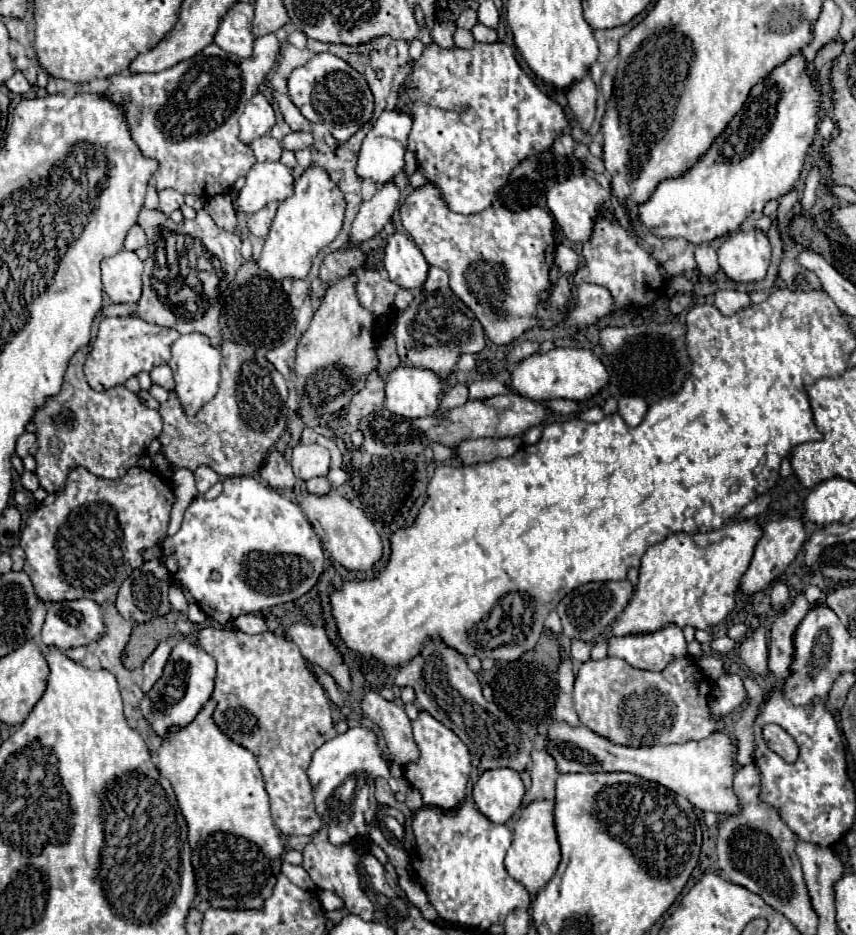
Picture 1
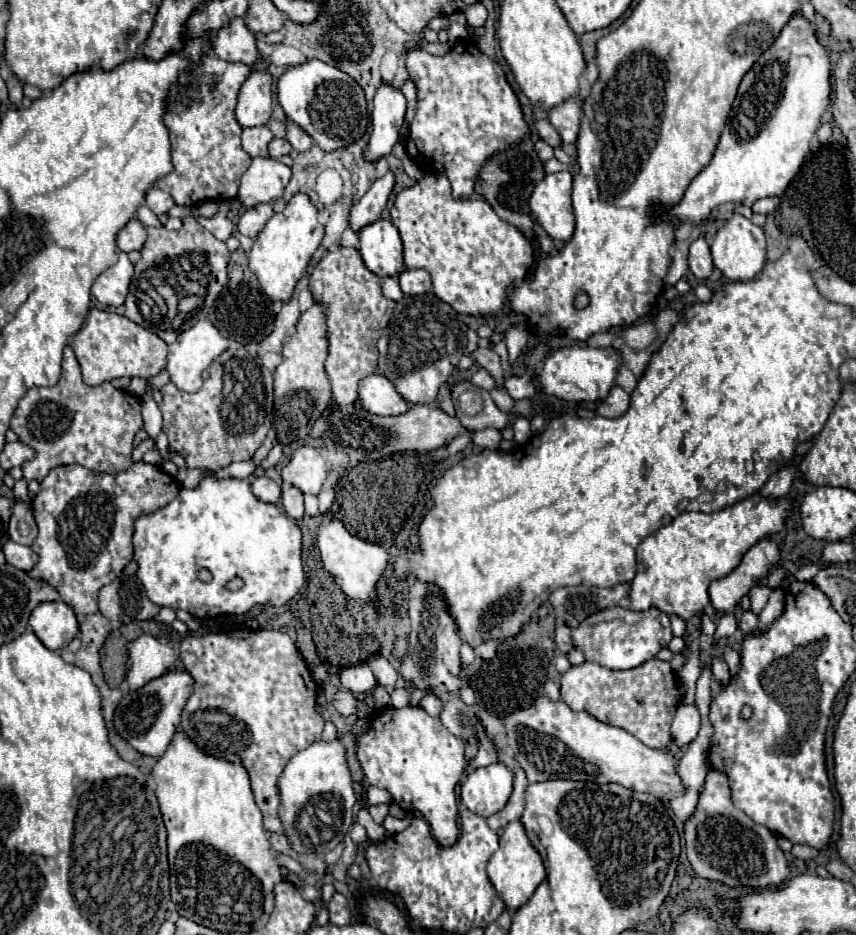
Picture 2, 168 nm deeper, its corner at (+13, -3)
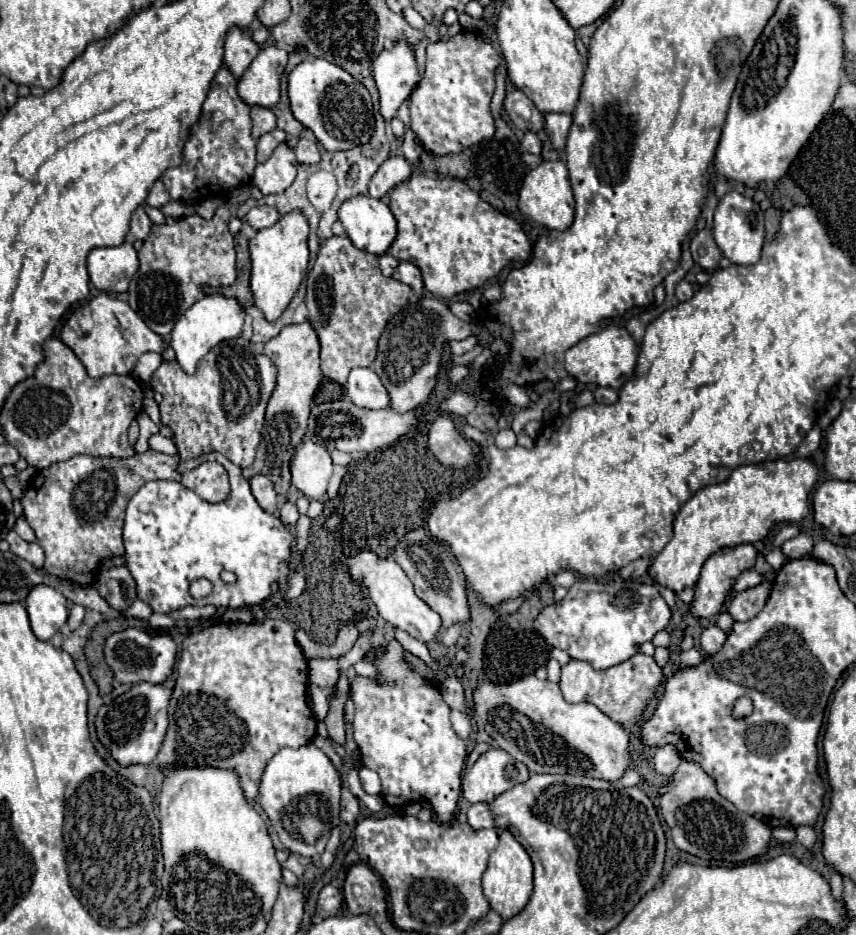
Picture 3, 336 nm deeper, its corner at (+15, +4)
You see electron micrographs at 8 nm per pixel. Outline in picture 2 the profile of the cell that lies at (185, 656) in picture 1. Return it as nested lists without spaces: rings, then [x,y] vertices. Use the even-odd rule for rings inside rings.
[[[174,669],[162,677],[146,683],[142,689],[130,691],[128,695],[122,697],[122,701],[118,703],[118,707],[114,711],[114,727],[116,727],[118,735],[142,755],[162,757],[162,753],[166,751],[166,747],[170,745],[170,741],[176,733],[180,713],[192,693],[192,689],[194,689],[194,679],[186,671]]]

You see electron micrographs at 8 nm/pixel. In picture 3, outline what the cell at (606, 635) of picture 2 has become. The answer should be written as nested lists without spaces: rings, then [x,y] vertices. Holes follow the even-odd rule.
[[[578,580],[562,604],[546,606],[534,620],[534,628],[550,646],[566,650],[574,660],[588,660],[596,670],[606,670],[632,658],[640,646],[664,630],[670,622],[670,608],[656,584],[614,580],[608,584]]]

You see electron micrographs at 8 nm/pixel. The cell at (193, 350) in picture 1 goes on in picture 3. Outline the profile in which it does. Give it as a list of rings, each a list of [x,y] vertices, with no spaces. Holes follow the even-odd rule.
[[[220,294],[214,296],[206,296],[202,300],[198,300],[174,326],[172,334],[170,334],[170,348],[176,352],[176,360],[180,364],[180,368],[186,374],[194,374],[196,364],[200,358],[204,358],[210,348],[214,348],[216,344],[220,344],[222,340],[228,338],[238,338],[240,330],[244,324],[244,312],[238,306],[236,300],[232,298],[224,298]]]

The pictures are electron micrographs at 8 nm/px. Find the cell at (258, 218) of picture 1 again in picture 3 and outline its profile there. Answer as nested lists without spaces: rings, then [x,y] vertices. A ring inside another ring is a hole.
[[[254,206],[250,208],[250,212],[246,214],[246,222],[254,228],[254,230],[262,230],[272,226],[276,220],[280,218],[278,210],[274,206]]]

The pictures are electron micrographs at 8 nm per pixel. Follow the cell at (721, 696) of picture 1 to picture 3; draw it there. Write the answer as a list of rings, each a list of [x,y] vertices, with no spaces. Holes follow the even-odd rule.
[[[718,626],[706,628],[700,636],[700,644],[702,644],[702,650],[704,650],[706,656],[712,656],[712,654],[720,652],[724,642],[726,642],[726,634]]]

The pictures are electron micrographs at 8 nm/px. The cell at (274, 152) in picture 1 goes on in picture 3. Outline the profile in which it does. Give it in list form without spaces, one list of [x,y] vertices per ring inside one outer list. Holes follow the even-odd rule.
[[[254,106],[250,110],[250,118],[252,118],[252,138],[254,140],[258,140],[262,134],[266,134],[266,132],[276,128],[276,116],[268,108]]]

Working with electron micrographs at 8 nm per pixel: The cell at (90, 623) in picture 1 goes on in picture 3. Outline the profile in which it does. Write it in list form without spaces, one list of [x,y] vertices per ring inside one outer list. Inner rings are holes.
[[[34,586],[26,598],[32,632],[40,640],[50,640],[68,620],[68,600],[52,586]]]

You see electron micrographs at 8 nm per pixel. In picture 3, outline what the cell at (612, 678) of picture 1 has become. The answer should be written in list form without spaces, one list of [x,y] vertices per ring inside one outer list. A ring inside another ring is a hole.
[[[642,652],[608,670],[594,670],[590,662],[572,660],[566,666],[562,666],[560,678],[560,690],[566,702],[592,702],[614,722],[622,724],[626,730],[630,730],[644,718],[650,702],[656,698],[662,686],[664,686],[662,668],[654,662],[652,656],[646,656]]]

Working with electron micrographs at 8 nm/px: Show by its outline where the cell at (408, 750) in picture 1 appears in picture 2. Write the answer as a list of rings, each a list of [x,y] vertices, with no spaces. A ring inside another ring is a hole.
[[[346,689],[336,691],[336,693],[334,693],[334,699],[332,699],[332,705],[334,705],[342,715],[352,715],[352,713],[356,713],[356,703],[358,703],[358,699],[356,699],[350,691],[346,691]]]

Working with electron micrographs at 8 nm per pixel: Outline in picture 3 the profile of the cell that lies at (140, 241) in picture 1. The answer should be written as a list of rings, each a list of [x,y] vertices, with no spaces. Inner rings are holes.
[[[140,206],[134,214],[132,214],[132,220],[130,220],[130,230],[126,234],[126,242],[136,242],[136,240],[144,240],[148,234],[150,234],[150,218],[146,216],[144,208]]]

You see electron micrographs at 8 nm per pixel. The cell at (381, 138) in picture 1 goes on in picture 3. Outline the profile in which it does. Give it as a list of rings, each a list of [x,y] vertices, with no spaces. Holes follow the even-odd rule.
[[[396,42],[392,50],[380,52],[374,60],[374,80],[380,92],[380,114],[390,122],[420,80],[412,48]]]

